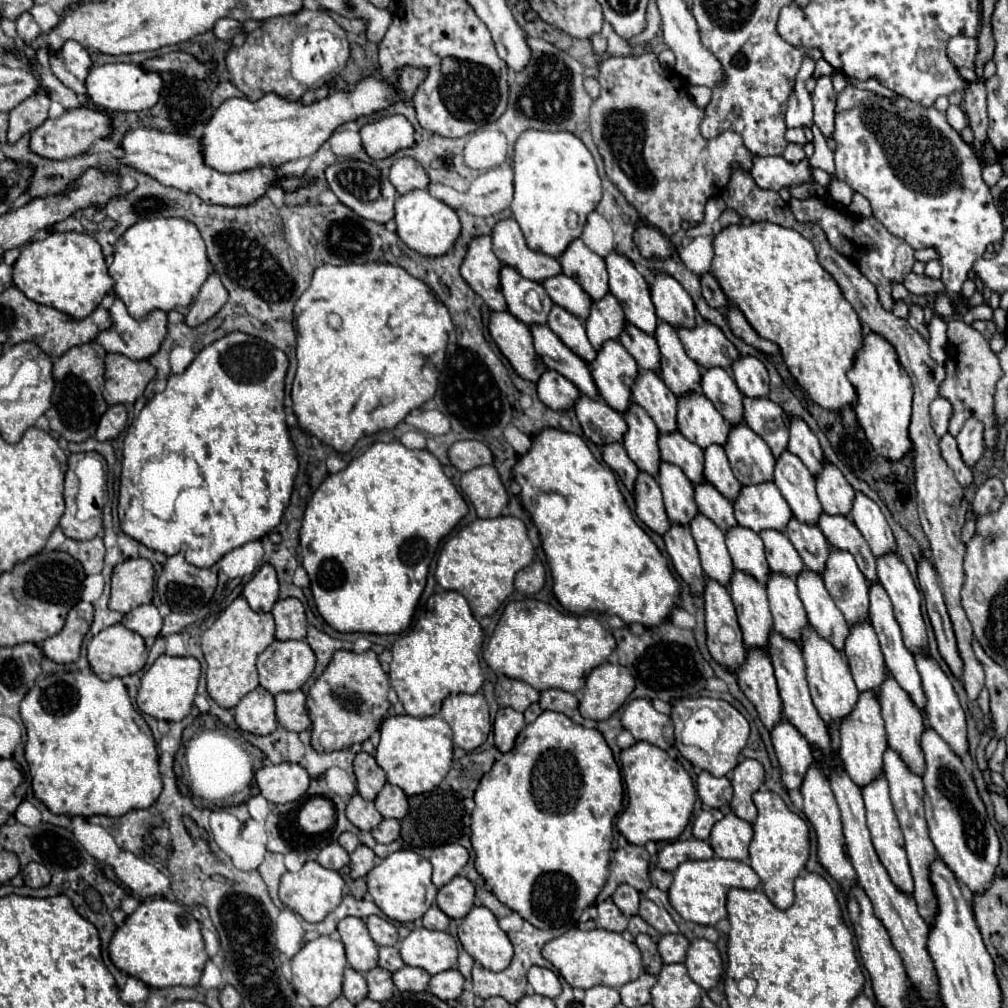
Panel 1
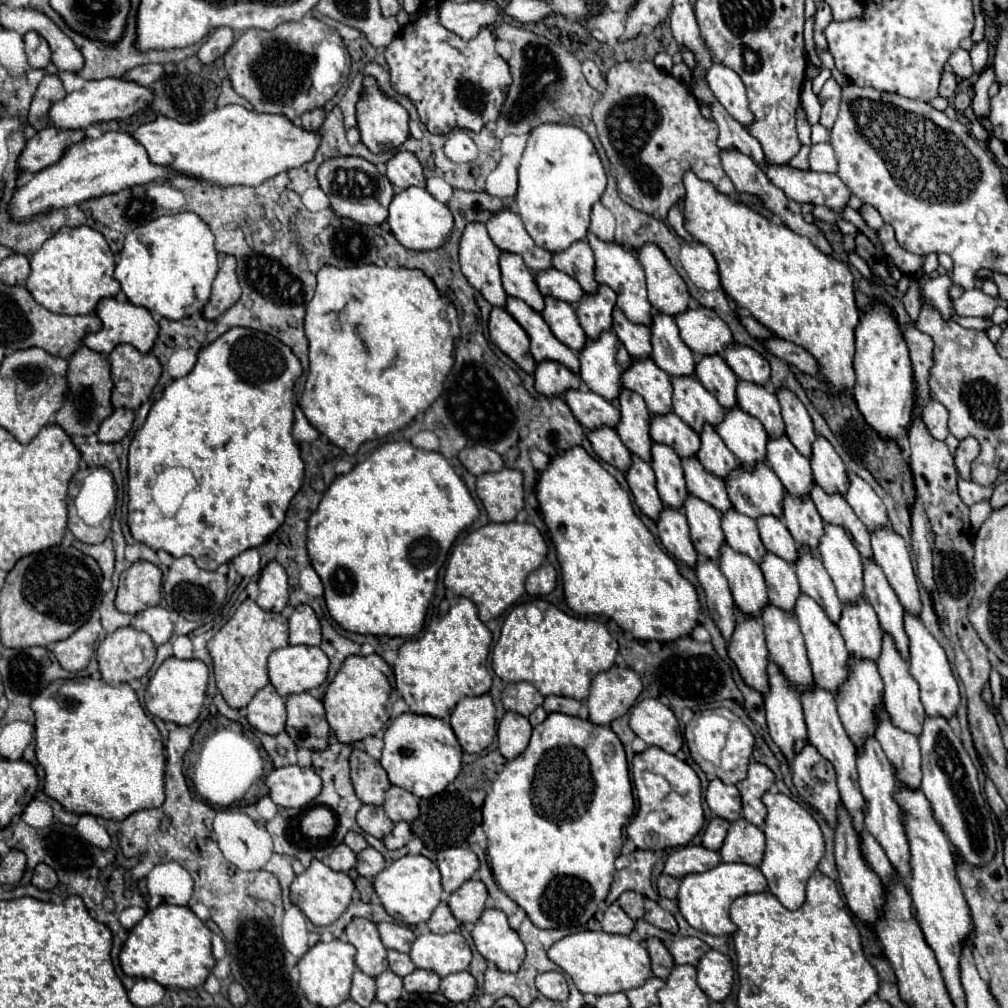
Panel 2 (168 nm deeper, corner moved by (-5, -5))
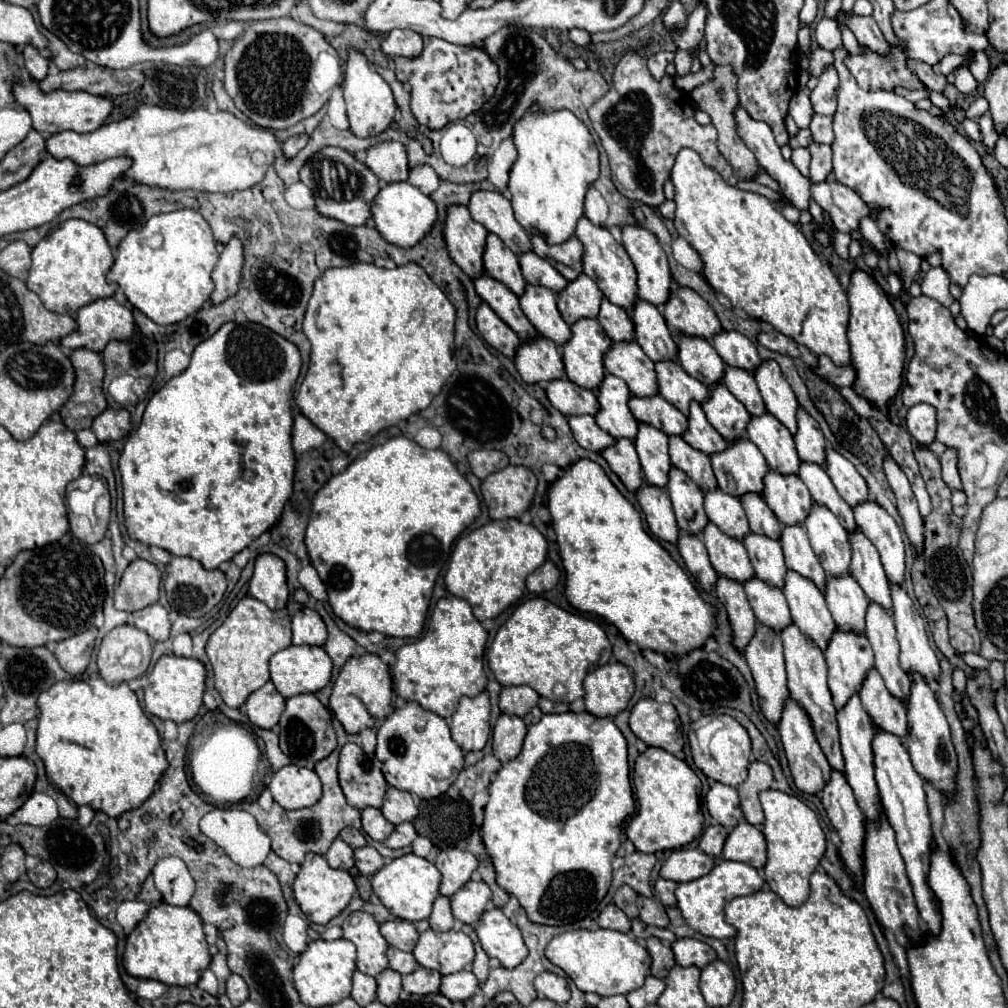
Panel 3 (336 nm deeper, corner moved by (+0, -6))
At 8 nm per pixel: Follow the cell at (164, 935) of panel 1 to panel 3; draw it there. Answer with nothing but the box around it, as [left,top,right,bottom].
[123,902,211,986]

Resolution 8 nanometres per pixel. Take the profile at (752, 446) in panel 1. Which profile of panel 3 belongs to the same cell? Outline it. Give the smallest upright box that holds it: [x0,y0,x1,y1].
[703,382,751,442]

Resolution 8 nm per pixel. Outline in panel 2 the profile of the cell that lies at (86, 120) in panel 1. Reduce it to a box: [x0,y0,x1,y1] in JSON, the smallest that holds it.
[18,127,84,175]

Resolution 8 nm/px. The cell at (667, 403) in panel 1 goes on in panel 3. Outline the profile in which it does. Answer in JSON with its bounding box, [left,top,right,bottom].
[605,340,657,398]

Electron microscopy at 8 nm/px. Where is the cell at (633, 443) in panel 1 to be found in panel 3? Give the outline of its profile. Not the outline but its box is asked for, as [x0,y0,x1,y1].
[595,374,639,440]

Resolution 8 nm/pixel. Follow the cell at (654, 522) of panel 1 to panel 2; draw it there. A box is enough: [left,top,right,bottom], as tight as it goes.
[624,455,664,521]

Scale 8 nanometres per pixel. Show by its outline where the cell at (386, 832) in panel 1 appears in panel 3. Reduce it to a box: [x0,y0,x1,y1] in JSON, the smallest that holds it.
[385,822,417,848]

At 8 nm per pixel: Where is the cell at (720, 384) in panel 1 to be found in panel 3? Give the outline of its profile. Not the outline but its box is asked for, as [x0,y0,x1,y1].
[679,336,725,390]

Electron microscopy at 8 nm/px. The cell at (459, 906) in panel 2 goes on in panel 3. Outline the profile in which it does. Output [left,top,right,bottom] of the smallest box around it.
[449,880,491,926]

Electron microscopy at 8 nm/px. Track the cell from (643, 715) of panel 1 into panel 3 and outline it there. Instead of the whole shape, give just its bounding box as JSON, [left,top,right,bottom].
[629,698,685,754]

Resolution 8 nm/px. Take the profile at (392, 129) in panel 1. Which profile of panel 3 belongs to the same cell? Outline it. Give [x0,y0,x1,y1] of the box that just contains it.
[343,50,397,138]

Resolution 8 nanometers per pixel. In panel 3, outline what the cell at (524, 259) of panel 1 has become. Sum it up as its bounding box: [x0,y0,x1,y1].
[467,192,533,256]

